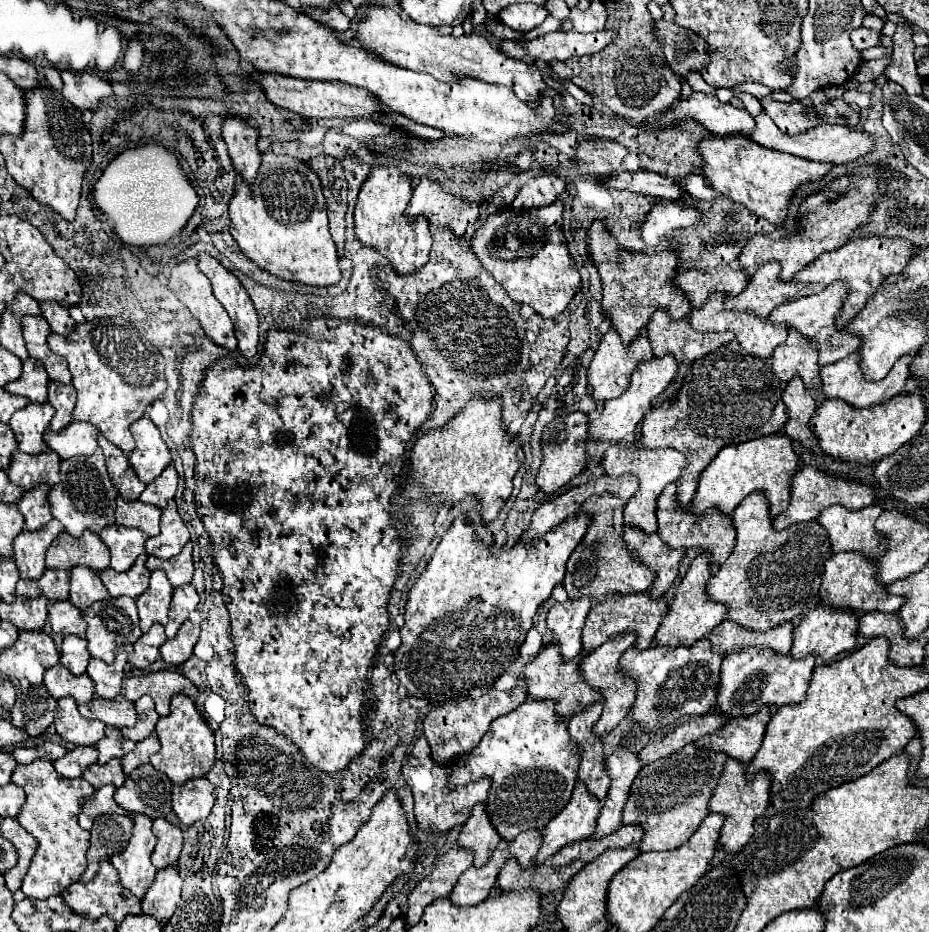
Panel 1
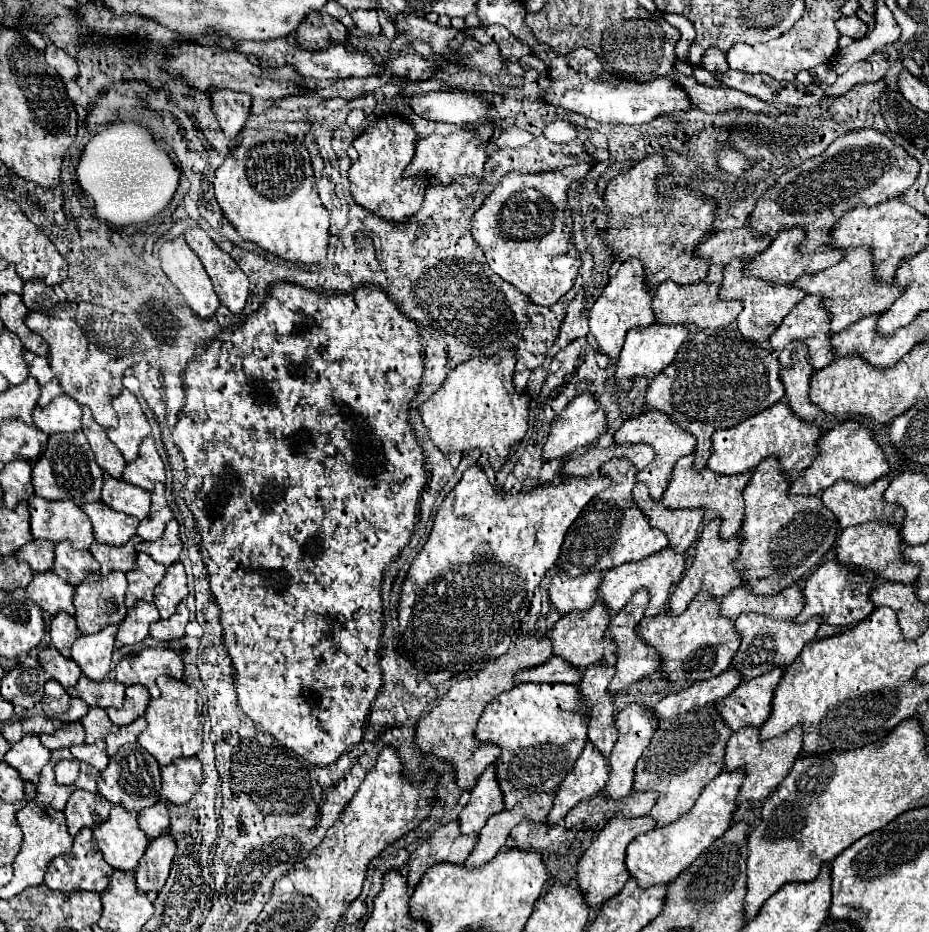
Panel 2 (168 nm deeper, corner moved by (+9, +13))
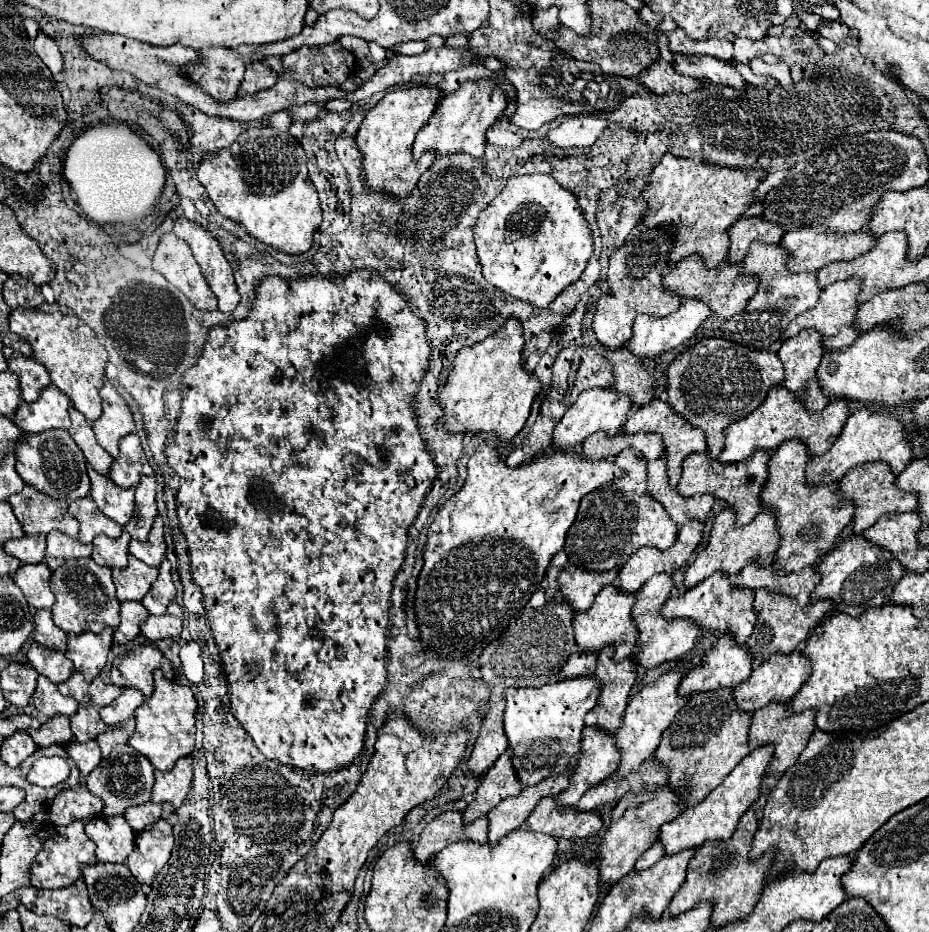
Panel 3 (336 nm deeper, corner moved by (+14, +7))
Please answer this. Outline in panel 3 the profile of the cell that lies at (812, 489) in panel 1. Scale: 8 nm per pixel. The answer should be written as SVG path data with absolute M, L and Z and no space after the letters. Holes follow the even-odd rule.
M862 408L850 414L842 434L836 438L832 448L826 454L814 456L808 462L806 482L808 484L838 482L854 466L864 462L878 462L878 460L890 464L894 474L900 474L912 460L912 446L908 442L908 432L904 430L902 422L894 418L892 412L872 412L868 408Z

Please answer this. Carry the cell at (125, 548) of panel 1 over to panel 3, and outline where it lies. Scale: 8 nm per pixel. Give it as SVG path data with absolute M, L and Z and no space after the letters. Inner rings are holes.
M88 496L68 502L68 512L80 522L78 540L84 544L90 544L100 534L106 534L110 538L118 538L122 532L122 526L116 524L112 518L104 516Z

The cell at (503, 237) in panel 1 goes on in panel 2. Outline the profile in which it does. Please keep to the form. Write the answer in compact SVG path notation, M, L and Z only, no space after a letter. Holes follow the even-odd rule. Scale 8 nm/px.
M579 162L565 166L565 170L557 172L539 172L539 174L519 174L511 172L501 178L495 190L485 198L481 208L473 214L471 232L479 248L485 252L489 268L499 274L505 282L519 288L539 306L555 304L565 292L571 290L577 270L581 266L581 258L573 244L573 220L571 208L567 204L567 188L571 182L585 178L593 170L595 162Z

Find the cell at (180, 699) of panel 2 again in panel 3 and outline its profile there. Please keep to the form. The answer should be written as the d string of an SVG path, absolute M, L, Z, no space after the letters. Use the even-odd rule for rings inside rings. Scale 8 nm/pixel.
M160 670L154 672L154 692L142 706L136 710L136 730L130 736L128 744L144 754L156 770L172 770L178 758L188 756L194 750L194 714L198 702L190 690L190 686L178 684L174 680L166 680Z

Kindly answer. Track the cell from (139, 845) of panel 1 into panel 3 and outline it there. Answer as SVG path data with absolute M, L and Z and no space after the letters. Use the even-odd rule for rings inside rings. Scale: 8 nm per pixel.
M96 816L86 822L86 836L96 844L100 862L126 862L134 850L136 832L122 816Z

